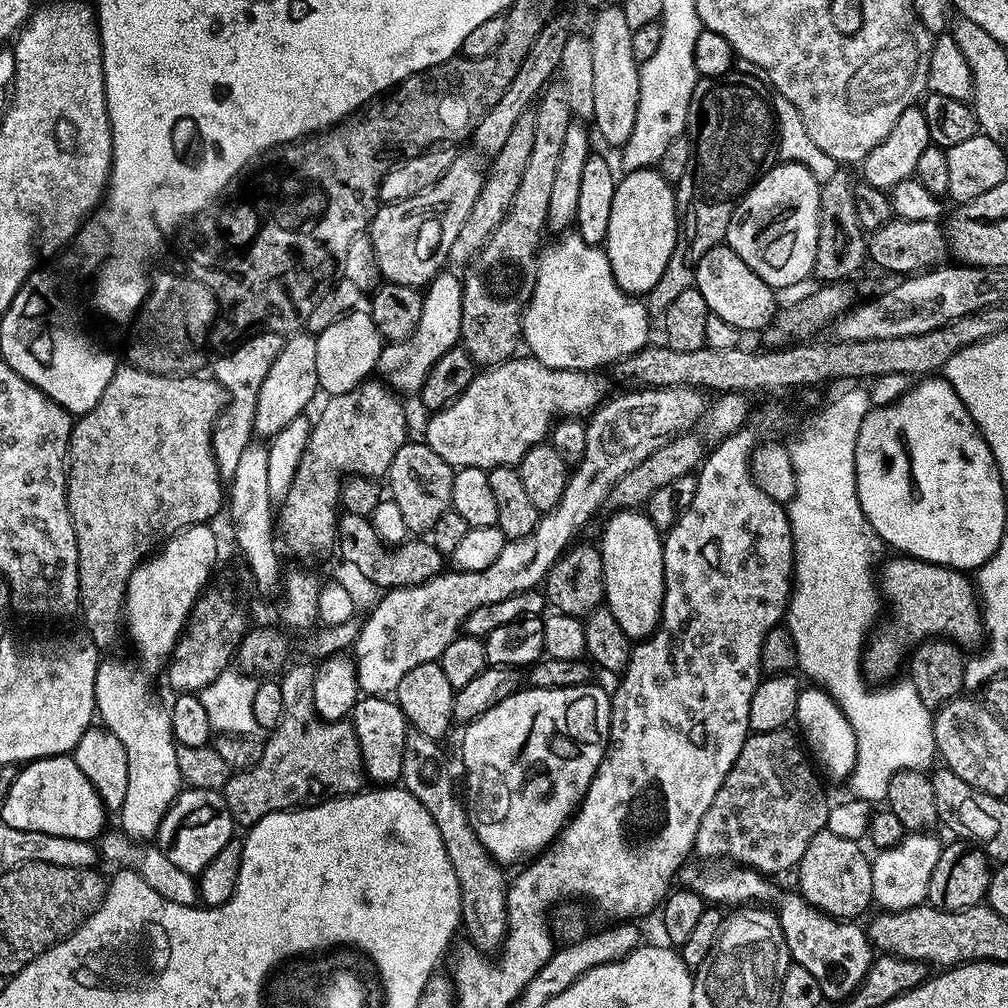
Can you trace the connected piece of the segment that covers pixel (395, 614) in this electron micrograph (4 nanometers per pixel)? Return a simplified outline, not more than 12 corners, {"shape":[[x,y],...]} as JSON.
{"shape":[[613,395],[562,498],[486,570],[393,588],[354,645],[361,693],[439,661],[480,606],[539,589],[622,474],[706,411]]}

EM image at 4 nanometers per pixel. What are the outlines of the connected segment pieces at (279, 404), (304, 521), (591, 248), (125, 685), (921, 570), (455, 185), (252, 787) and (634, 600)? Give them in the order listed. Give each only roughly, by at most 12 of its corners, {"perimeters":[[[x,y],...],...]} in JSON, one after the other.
{"perimeters":[[[289,335],[258,390],[252,431],[271,438],[318,396],[316,336]],[[365,380],[328,396],[278,536],[300,560],[337,547],[341,481],[387,477],[403,400]],[[575,232],[539,253],[529,353],[595,371],[649,343],[650,309]],[[105,659],[96,712],[122,742],[119,827],[160,831],[182,791],[168,708],[140,668]],[[885,559],[879,591],[892,624],[862,653],[891,681],[910,646],[985,639],[977,585],[961,569]],[[457,151],[438,183],[381,203],[381,277],[423,289],[445,271],[486,160]],[[315,667],[279,677],[282,714],[253,768],[223,786],[251,826],[354,796],[366,777],[351,719],[314,706]],[[643,511],[609,518],[604,598],[629,640],[664,605],[664,542]]]}

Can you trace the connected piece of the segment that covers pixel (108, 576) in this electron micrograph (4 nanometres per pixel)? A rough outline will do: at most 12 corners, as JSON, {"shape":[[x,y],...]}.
{"shape":[[117,367],[73,423],[79,619],[226,504],[204,374]]}

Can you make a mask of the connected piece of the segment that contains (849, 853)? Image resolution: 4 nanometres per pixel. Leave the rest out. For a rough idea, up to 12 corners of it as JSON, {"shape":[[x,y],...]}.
{"shape":[[814,834],[794,877],[804,901],[855,921],[872,861],[850,838]]}

